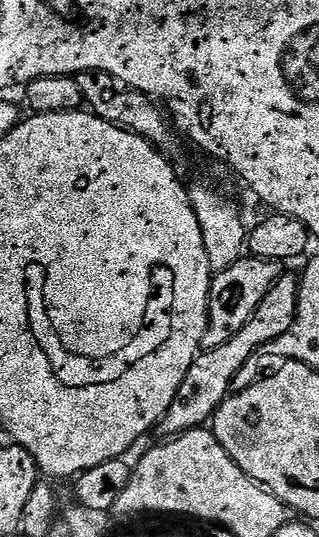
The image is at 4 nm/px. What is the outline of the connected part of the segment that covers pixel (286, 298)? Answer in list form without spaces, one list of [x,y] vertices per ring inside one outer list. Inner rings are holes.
[[[282,275],[266,291],[266,299],[258,303],[258,311],[226,343],[205,348],[194,359],[190,371],[186,371],[186,379],[182,379],[182,387],[178,387],[178,395],[174,403],[168,408],[168,413],[160,420],[159,432],[164,432],[165,438],[171,439],[191,429],[205,428],[211,422],[218,407],[233,392],[237,382],[236,376],[242,367],[246,367],[253,360],[255,353],[259,354],[274,339],[282,339],[294,327],[296,318],[296,301],[300,297],[300,281],[297,278]]]

